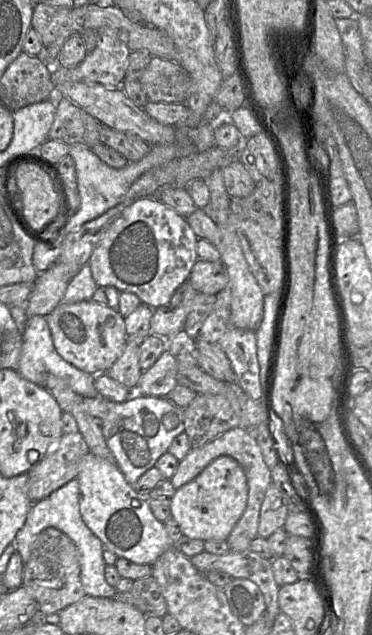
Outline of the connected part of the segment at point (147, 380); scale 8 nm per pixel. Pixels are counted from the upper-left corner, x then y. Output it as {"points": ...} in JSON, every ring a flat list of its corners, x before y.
{"points":[[165,349,155,364,142,373,136,393,143,396,168,397,177,382,177,361]]}

